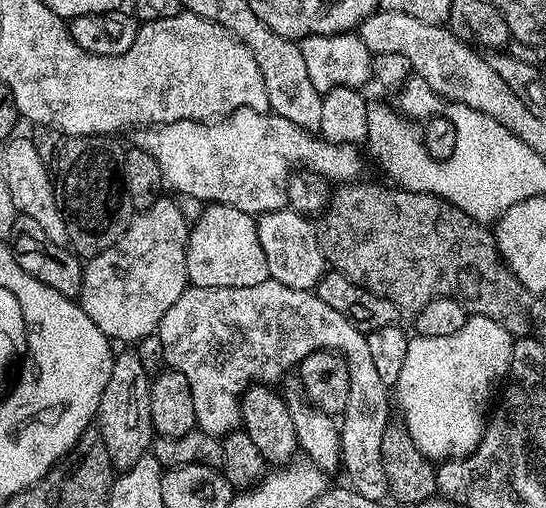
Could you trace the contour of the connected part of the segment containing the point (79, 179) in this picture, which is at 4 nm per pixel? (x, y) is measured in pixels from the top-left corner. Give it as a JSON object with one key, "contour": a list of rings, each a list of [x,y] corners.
{"contour":[[[47,129],[39,134],[40,160],[44,160],[54,183],[54,195],[68,228],[69,249],[83,259],[95,258],[118,243],[132,217],[130,197],[122,183],[123,151],[118,150],[117,141],[102,136],[77,138]]]}

